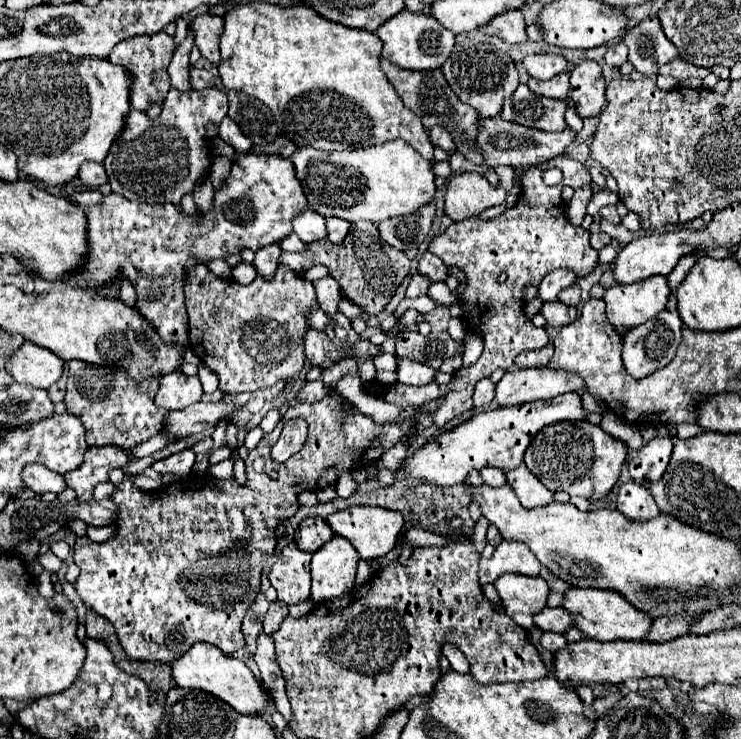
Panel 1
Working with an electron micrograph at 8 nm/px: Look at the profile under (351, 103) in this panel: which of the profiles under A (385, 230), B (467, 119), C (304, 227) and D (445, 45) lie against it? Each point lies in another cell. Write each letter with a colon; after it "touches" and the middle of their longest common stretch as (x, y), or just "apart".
A: apart
B: touches (399, 96)
C: apart
D: touches (381, 42)

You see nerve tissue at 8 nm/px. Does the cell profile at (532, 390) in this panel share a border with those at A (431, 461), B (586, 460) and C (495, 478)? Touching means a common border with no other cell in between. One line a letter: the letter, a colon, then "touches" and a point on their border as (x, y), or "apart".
A: touches (538, 400)
B: apart
C: apart

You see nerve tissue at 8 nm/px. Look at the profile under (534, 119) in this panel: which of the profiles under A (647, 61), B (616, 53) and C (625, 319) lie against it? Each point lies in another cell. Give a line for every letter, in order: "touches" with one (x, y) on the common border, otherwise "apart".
A: apart
B: apart
C: apart

